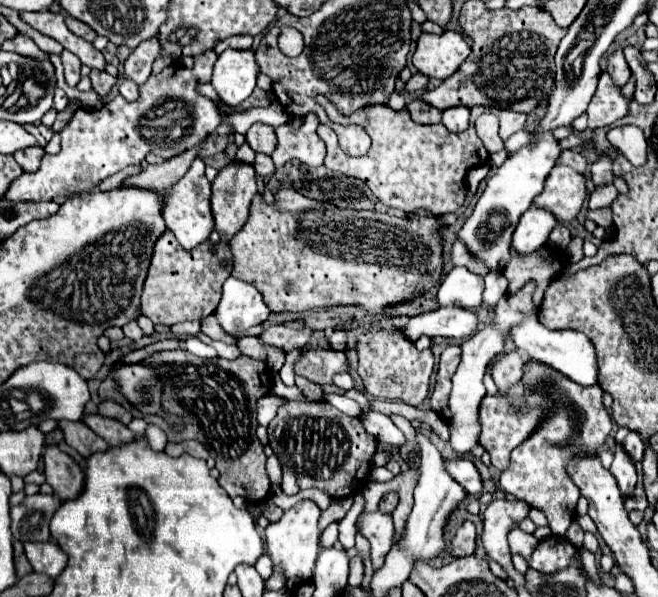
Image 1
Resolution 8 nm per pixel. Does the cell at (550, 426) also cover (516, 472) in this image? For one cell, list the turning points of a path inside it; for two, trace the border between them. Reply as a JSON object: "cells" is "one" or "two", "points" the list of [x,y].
{"cells":"one","points":[[538,441],[529,465]]}

